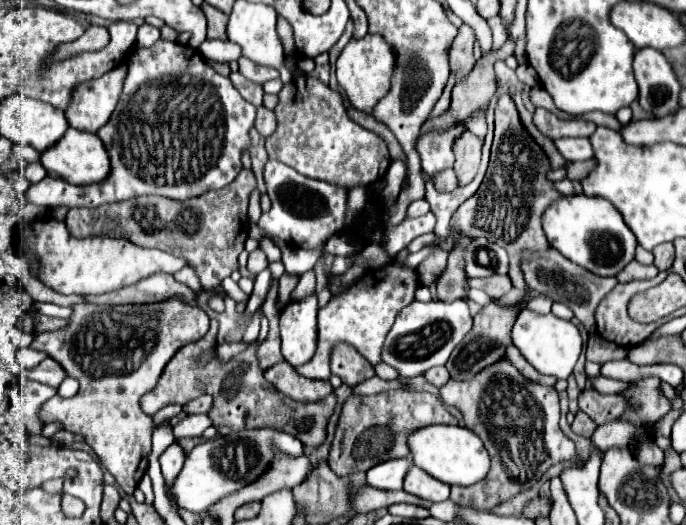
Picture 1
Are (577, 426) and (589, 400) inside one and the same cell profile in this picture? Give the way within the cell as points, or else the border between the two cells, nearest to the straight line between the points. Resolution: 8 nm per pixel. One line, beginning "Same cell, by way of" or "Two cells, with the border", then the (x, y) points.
Two cells, with the border (580, 411), (588, 414), (588, 416), (593, 421), (595, 421), (597, 425)

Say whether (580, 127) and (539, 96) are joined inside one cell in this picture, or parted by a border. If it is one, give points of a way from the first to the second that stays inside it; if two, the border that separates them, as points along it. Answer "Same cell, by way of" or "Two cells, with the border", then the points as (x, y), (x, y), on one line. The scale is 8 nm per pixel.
Two cells, with the border (535, 107), (547, 108), (550, 112), (563, 119), (572, 119), (573, 117)

